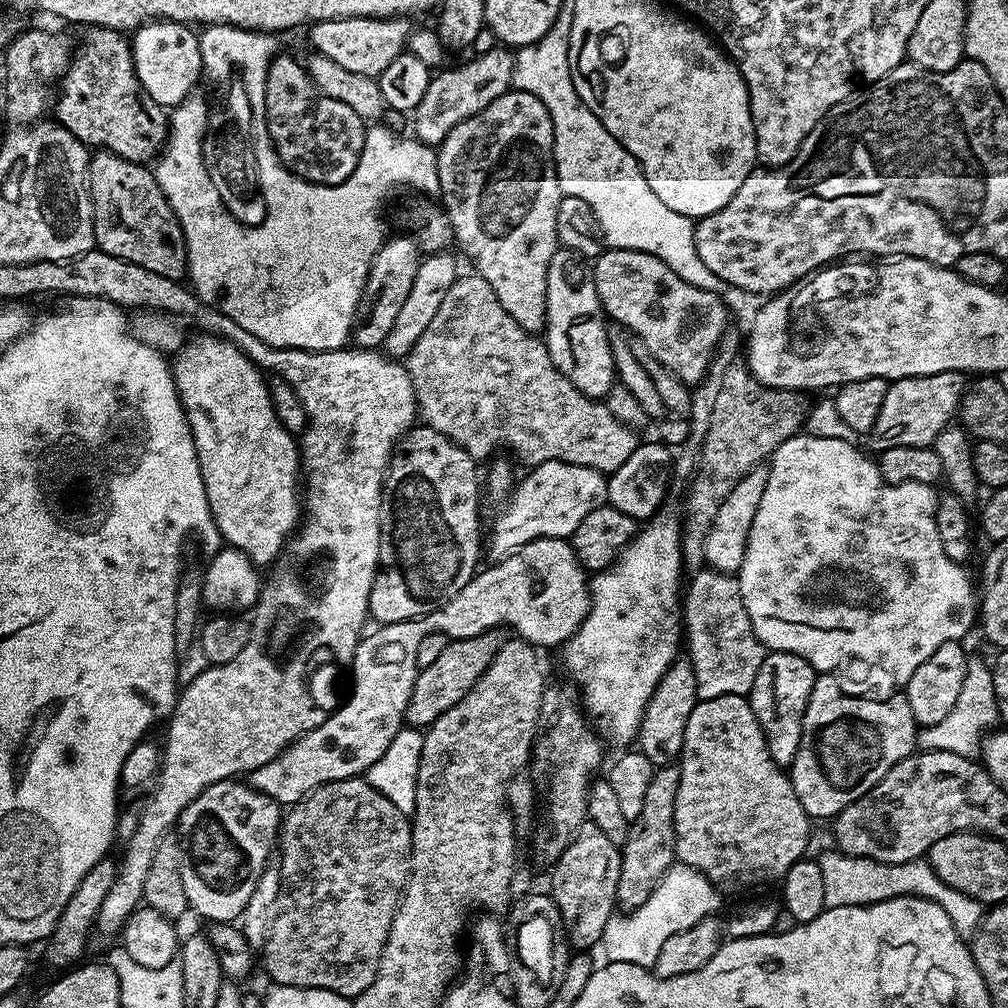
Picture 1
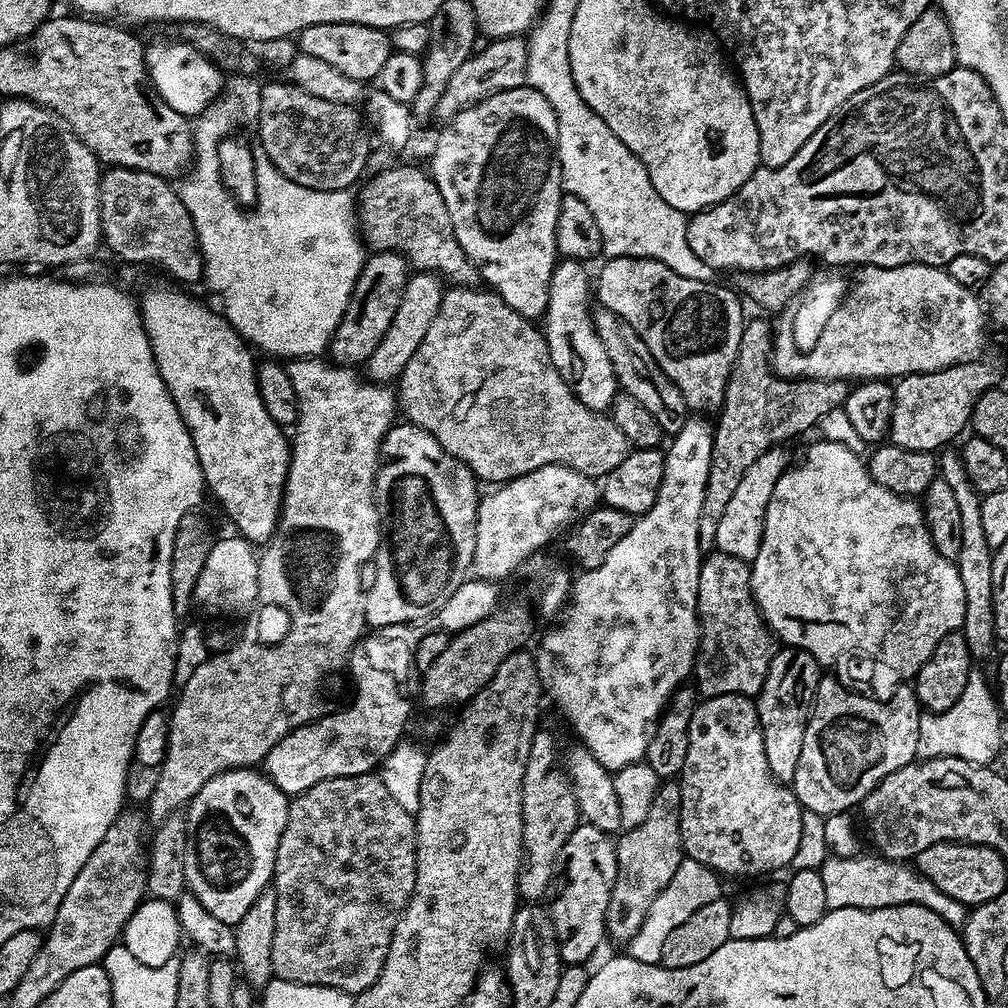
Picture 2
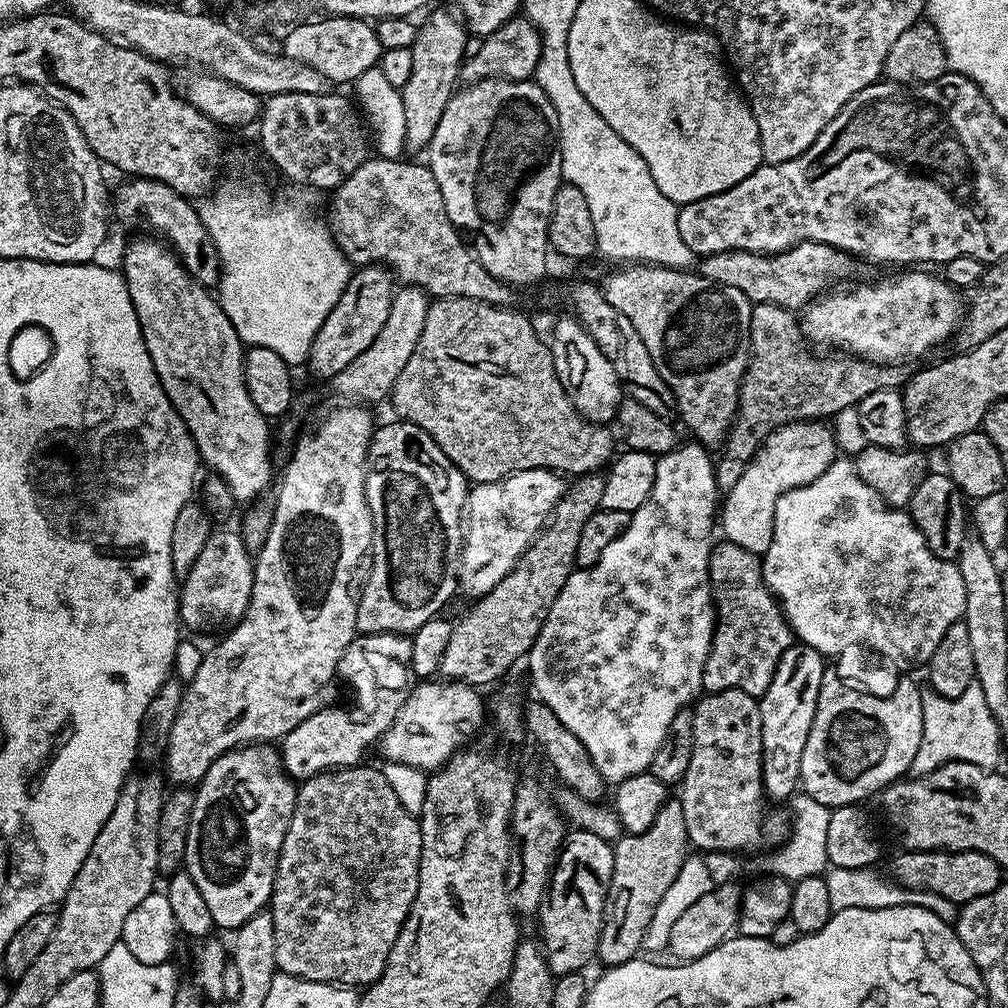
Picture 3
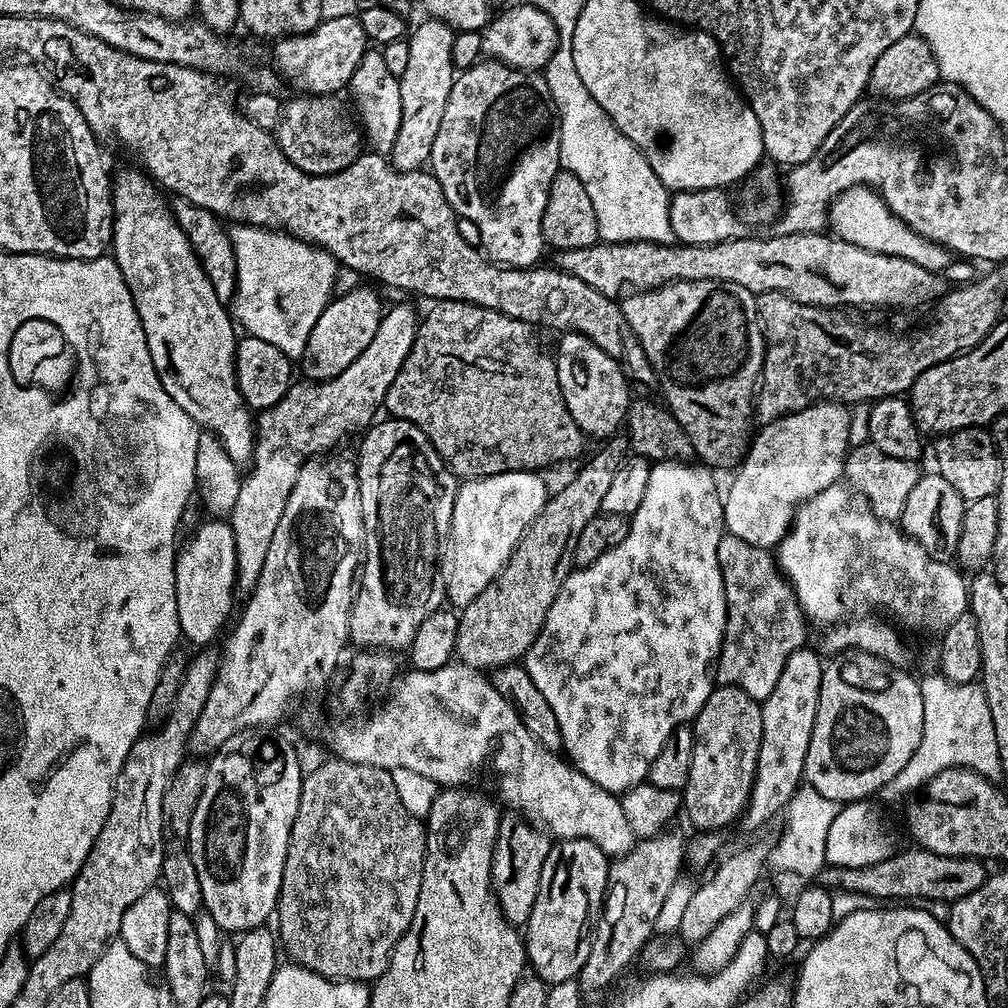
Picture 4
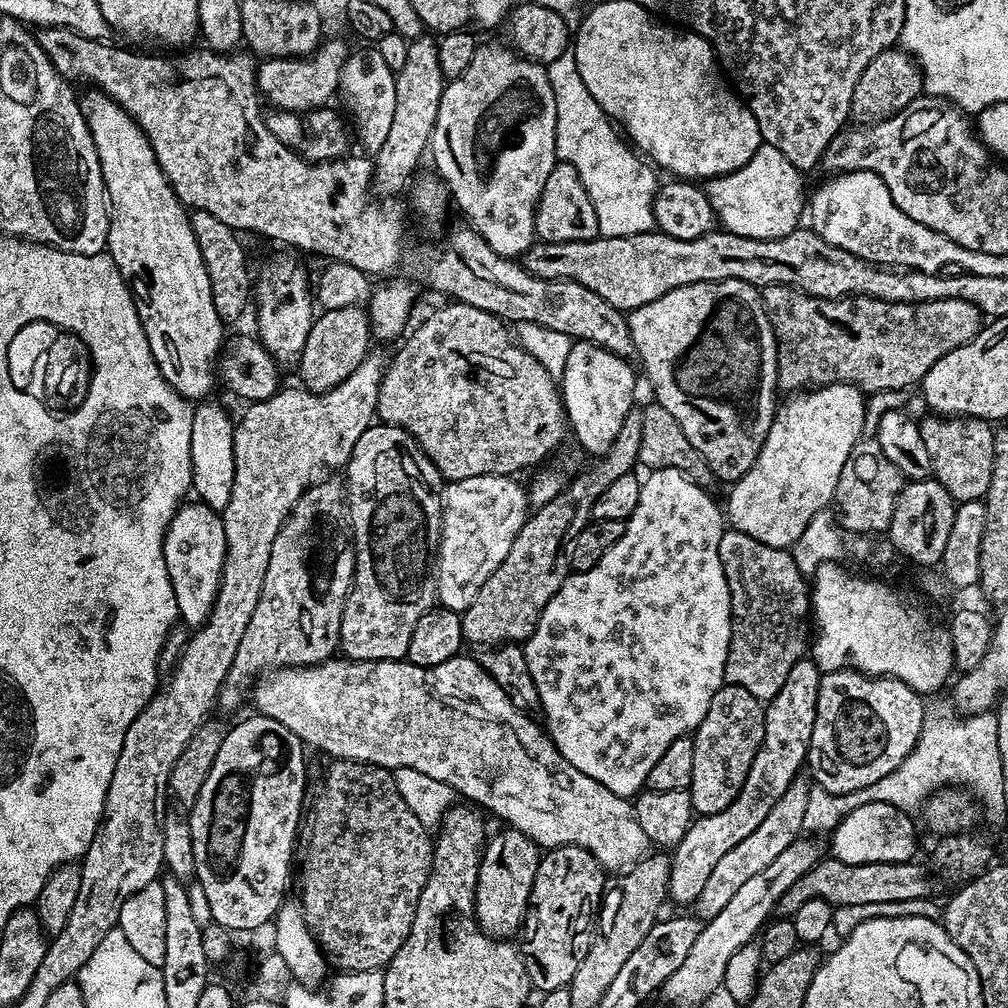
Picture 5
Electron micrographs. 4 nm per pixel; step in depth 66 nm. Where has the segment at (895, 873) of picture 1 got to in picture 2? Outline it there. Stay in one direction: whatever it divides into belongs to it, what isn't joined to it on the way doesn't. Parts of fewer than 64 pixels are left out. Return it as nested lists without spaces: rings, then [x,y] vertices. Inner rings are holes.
[[[871,854],[864,856],[829,855],[818,869],[822,874],[822,883],[826,893],[826,906],[834,908],[885,908],[886,906],[906,906],[921,904],[926,910],[938,914],[942,922],[954,929],[963,929],[968,921],[969,909],[962,902],[954,902],[947,894],[942,894],[930,878],[916,871],[911,863],[888,860],[885,856]]]

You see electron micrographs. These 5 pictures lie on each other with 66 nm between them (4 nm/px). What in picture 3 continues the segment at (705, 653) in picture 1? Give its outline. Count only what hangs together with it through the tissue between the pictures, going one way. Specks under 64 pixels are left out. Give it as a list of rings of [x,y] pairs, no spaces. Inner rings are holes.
[[[721,539],[713,543],[708,569],[712,602],[716,606],[716,629],[702,670],[703,691],[737,688],[759,698],[764,695],[766,686],[770,686],[770,678],[774,678],[782,654],[786,654],[794,642],[792,627],[766,586],[762,560],[757,553],[742,550],[742,546]]]

